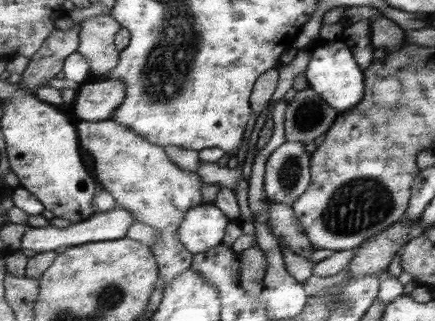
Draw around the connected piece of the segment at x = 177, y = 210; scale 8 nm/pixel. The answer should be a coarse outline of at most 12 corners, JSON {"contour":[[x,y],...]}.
{"contour":[[110,118],[78,122],[96,178],[135,221],[167,286],[193,267],[177,233],[206,185]]}

